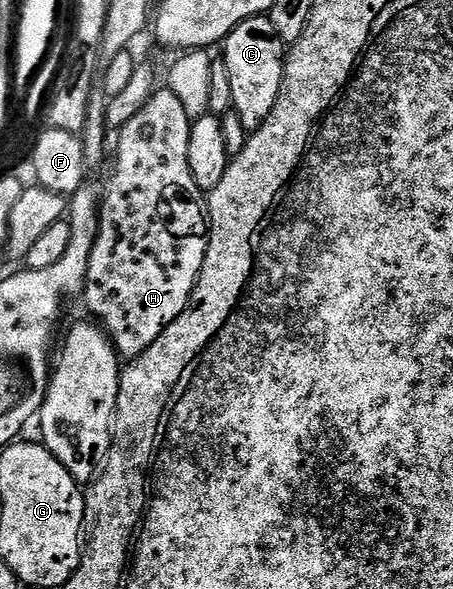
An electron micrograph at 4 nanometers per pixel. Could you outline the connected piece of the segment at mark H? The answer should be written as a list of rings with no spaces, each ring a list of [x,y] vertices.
[[[165,87],[162,93],[154,92],[143,111],[116,134],[117,166],[101,201],[99,235],[87,263],[83,300],[89,308],[88,316],[105,330],[114,349],[125,359],[143,355],[163,335],[165,328],[189,308],[209,246],[203,193],[197,188],[188,163],[190,126],[191,118],[183,111],[183,103]]]

